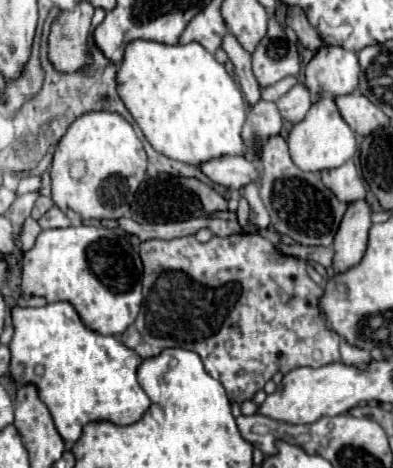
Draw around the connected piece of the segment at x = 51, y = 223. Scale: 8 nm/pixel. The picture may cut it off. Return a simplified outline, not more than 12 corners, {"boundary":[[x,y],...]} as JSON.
{"boundary":[[58,206],[38,220],[42,228],[64,228],[70,220]]}

